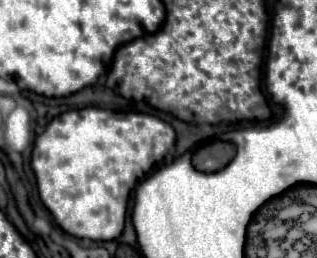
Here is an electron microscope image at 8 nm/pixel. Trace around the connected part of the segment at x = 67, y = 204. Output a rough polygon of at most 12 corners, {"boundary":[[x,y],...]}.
{"boundary":[[63,112],[31,152],[75,238],[117,238],[175,144],[161,118]]}

